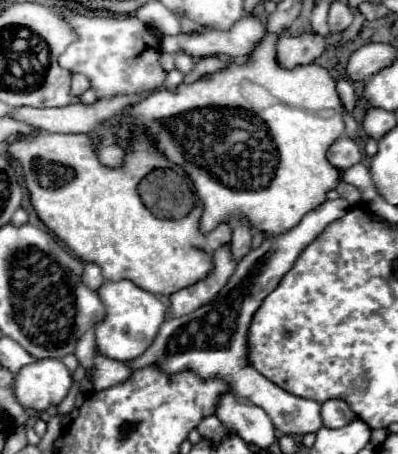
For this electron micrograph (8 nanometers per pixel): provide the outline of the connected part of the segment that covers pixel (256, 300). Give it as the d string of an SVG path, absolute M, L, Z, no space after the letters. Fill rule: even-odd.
M342 198L338 200L326 200L318 210L312 210L302 218L302 222L278 238L264 238L264 242L250 250L242 262L238 262L234 274L230 276L228 284L218 292L218 296L198 308L192 314L186 314L182 318L170 318L166 320L160 330L158 338L148 346L146 354L140 354L134 360L128 360L126 366L136 372L148 366L158 366L164 374L178 374L184 370L192 370L200 378L218 378L228 384L230 392L234 392L238 398L244 398L252 402L254 406L262 408L276 430L282 434L308 434L318 432L322 428L320 418L320 404L314 400L306 400L300 396L294 396L262 374L256 372L256 368L248 360L248 330L254 312L260 308L264 298L280 284L284 274L294 266L298 254L336 218L342 218L350 210L350 204ZM240 286L240 292L238 292Z

